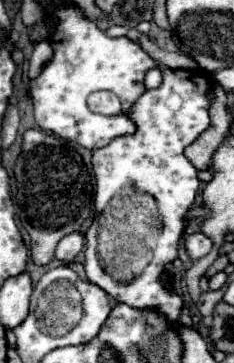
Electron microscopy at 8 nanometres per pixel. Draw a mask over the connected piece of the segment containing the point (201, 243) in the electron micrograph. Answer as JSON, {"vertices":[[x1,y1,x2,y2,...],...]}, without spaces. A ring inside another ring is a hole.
{"vertices":[[192,233,192,235,188,235,188,239,186,239,186,251,188,251,188,255,194,261,200,259,200,257,204,257,204,255,208,255,210,249,212,249,212,241,204,233]]}

